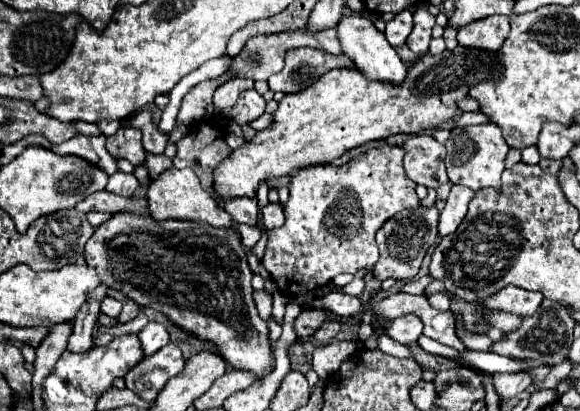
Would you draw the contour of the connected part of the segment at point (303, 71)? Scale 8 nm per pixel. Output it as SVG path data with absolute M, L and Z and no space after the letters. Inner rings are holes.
M312 47L288 49L284 69L272 75L268 79L268 85L270 85L270 91L296 93L310 87L326 71L336 67L352 67L352 65L354 61L350 61L350 57L346 55L330 55L322 49L318 51Z

